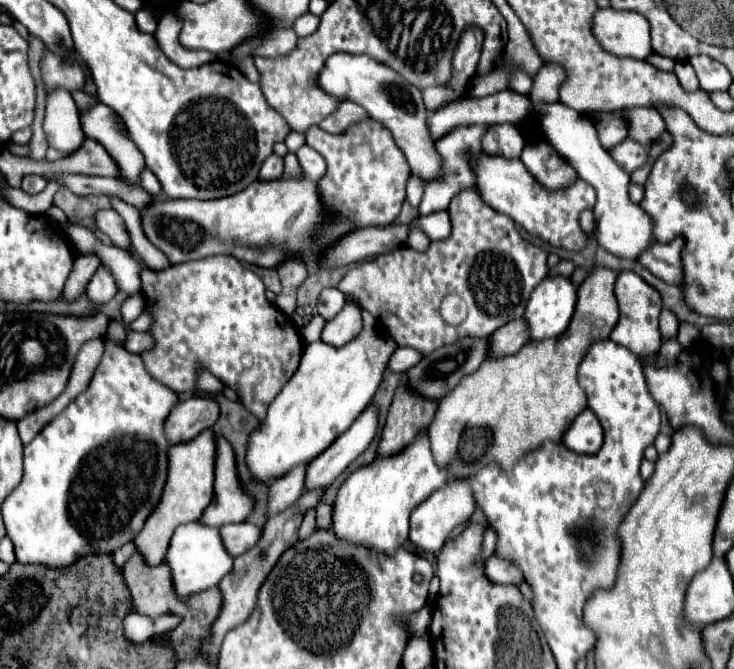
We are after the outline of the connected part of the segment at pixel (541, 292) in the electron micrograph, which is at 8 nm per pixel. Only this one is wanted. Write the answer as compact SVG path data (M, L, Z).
M547 276L527 302L531 340L557 338L569 326L575 312L577 286L567 276Z

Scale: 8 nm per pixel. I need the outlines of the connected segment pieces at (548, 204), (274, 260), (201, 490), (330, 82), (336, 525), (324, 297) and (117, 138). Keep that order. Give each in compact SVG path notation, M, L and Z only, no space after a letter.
M479 152L477 156L471 154L469 166L477 176L477 192L487 206L511 216L529 234L539 236L553 246L563 246L571 250L581 250L585 246L587 238L579 226L579 214L595 206L593 186L587 186L583 180L577 180L567 190L549 192L535 182L535 178L527 172L525 164L519 158L507 160L503 156L489 156L485 152Z
M301 146L297 150L297 160L301 164L303 174L299 178L277 178L277 180L257 180L247 190L219 198L219 200L157 200L149 208L143 210L143 230L153 246L167 254L171 264L181 264L189 260L201 260L207 256L229 254L241 262L257 264L263 268L277 268L289 258L301 258L307 266L319 268L317 262L321 254L341 240L345 234L355 230L355 224L341 214L329 214L319 200L317 182L323 178L327 166L323 156L311 146Z
M211 428L203 430L191 442L171 446L171 470L167 474L163 502L159 502L159 510L155 510L155 514L151 514L151 518L147 518L143 530L133 540L139 554L143 554L143 558L147 558L147 562L151 562L153 566L163 562L175 528L183 522L201 518L203 510L211 504L213 494L215 494L213 480L215 480L215 432Z
M333 54L325 60L323 70L317 76L317 86L339 102L349 100L363 106L371 118L381 122L391 132L395 144L407 156L411 172L415 176L423 176L423 180L431 180L435 178L435 174L439 174L441 162L427 134L427 110L421 98L421 90L409 84L393 68L383 66L381 62L375 62L371 56Z
M423 428L423 430L419 430L417 438L407 448L403 448L399 454L379 456L371 464L357 468L345 480L345 484L341 486L337 500L333 504L333 526L331 526L331 530L335 532L337 538L343 538L347 542L355 542L355 544L365 546L365 548L377 548L379 552L393 554L409 536L409 516L415 510L415 506L419 506L419 502L429 498L429 494L435 492L437 488L441 488L447 480L449 480L449 470L435 464L431 448L429 448L427 428Z
M325 288L317 300L317 310L325 320L331 320L345 306L345 296L337 288Z
M97 102L89 110L79 112L79 120L85 138L95 138L99 144L103 144L105 150L111 154L111 158L119 162L123 178L127 182L137 182L145 166L143 154L139 154L139 148L131 142L131 138L119 132L113 118L113 110Z

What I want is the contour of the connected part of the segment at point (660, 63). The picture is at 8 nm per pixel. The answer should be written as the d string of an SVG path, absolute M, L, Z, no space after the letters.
M651 54L649 58L645 58L645 62L655 66L657 70L673 70L673 66L675 66L675 60L669 60L669 58L663 58L657 54Z

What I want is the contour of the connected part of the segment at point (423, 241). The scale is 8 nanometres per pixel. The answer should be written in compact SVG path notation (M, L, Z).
M411 230L407 246L413 248L413 250L417 250L417 252L423 252L429 246L429 238L425 234L421 234L421 230Z

